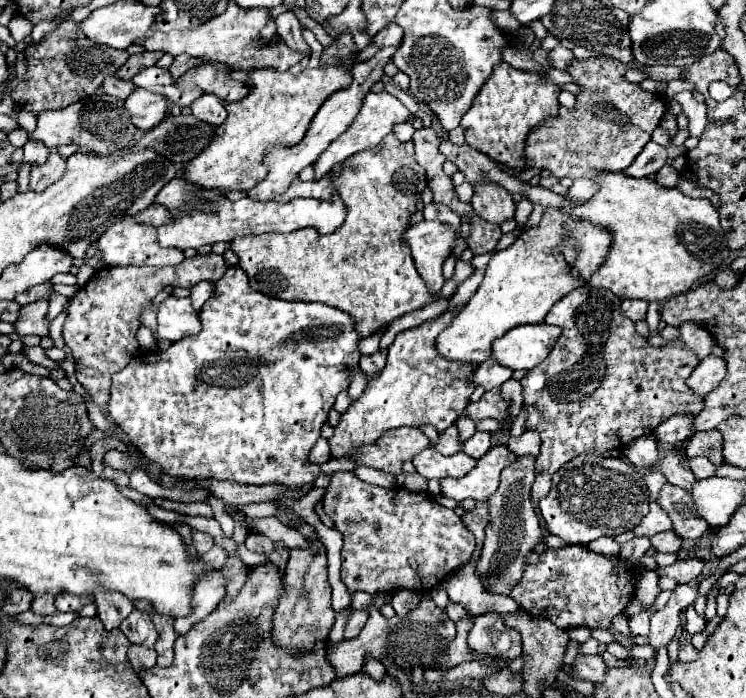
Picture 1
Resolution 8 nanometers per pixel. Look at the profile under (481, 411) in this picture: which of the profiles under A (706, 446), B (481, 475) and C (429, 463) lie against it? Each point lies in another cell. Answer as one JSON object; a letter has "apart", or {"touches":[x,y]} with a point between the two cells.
{"A":"apart","B":"apart","C":"apart"}

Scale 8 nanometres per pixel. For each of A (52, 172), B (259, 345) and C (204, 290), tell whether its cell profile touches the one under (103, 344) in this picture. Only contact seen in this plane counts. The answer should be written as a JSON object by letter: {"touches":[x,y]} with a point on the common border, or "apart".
{"A":"apart","B":{"touches":[113,377]},"C":{"touches":[201,281]}}

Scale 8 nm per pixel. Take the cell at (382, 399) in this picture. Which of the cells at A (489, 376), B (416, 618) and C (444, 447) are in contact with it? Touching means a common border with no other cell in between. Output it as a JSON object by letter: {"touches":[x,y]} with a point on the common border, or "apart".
{"A":{"touches":[469,380]},"B":"apart","C":{"touches":[447,429]}}

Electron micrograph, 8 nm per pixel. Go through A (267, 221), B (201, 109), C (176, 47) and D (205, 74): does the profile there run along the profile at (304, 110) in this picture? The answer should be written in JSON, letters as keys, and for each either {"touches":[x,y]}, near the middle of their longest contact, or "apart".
{"A":{"touches":[201,185]},"B":{"touches":[226,111]},"C":{"touches":[270,66]},"D":{"touches":[240,98]}}

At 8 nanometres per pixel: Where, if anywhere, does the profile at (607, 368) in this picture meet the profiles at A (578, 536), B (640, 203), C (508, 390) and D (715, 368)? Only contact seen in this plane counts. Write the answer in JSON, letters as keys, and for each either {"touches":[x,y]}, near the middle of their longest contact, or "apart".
{"A":{"touches":[562,465]},"B":{"touches":[606,289]},"C":{"touches":[521,391]},"D":{"touches":[688,384]}}

